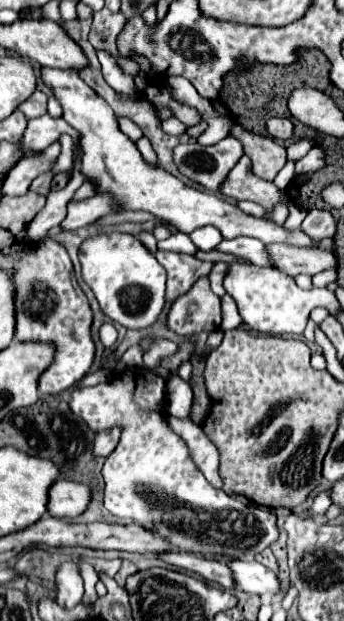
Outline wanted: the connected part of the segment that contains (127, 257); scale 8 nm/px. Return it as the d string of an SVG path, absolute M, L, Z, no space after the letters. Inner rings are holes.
M111 231L89 237L79 247L79 261L85 283L109 319L127 329L143 329L157 321L165 305L165 269L135 235Z

